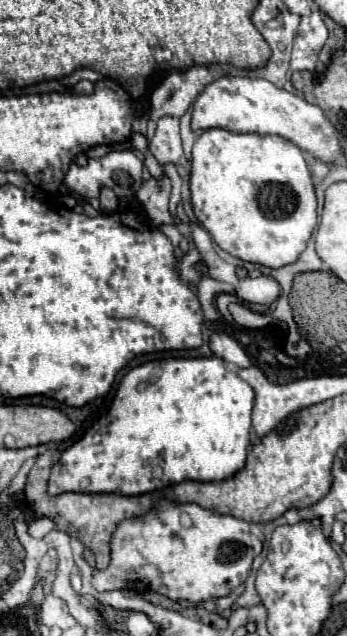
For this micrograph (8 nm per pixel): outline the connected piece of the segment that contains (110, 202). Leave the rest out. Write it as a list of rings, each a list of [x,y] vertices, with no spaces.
[[[101,188],[101,194],[99,194],[99,202],[101,202],[101,210],[103,212],[115,212],[117,210],[117,196],[111,188]]]

